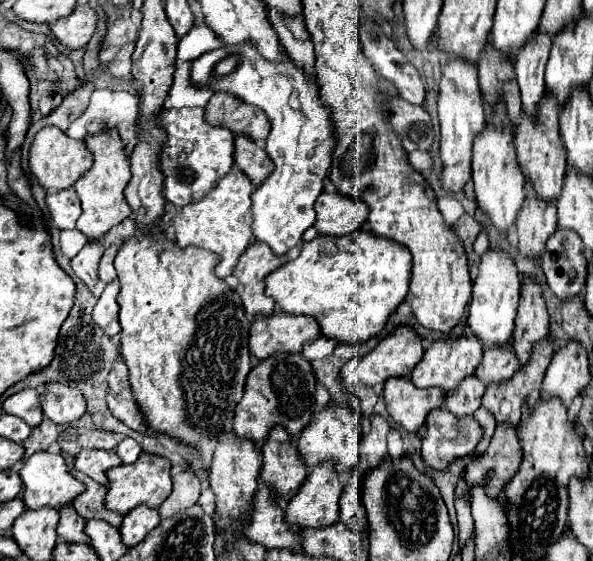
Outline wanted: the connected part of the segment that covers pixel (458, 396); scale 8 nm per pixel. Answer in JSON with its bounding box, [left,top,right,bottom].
[445,374,485,416]

